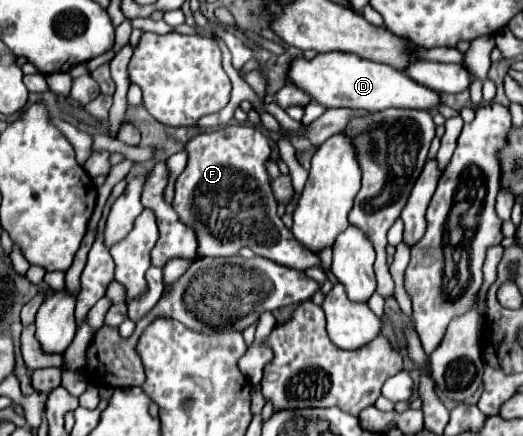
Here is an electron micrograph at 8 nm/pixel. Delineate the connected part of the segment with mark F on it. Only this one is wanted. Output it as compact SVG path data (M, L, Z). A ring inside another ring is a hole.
M230 124L222 130L202 132L184 146L188 164L176 180L172 208L190 226L198 240L198 256L228 258L238 256L240 248L250 248L276 264L306 270L320 266L320 258L306 252L276 214L278 202L272 194L266 162L270 140L248 124Z

